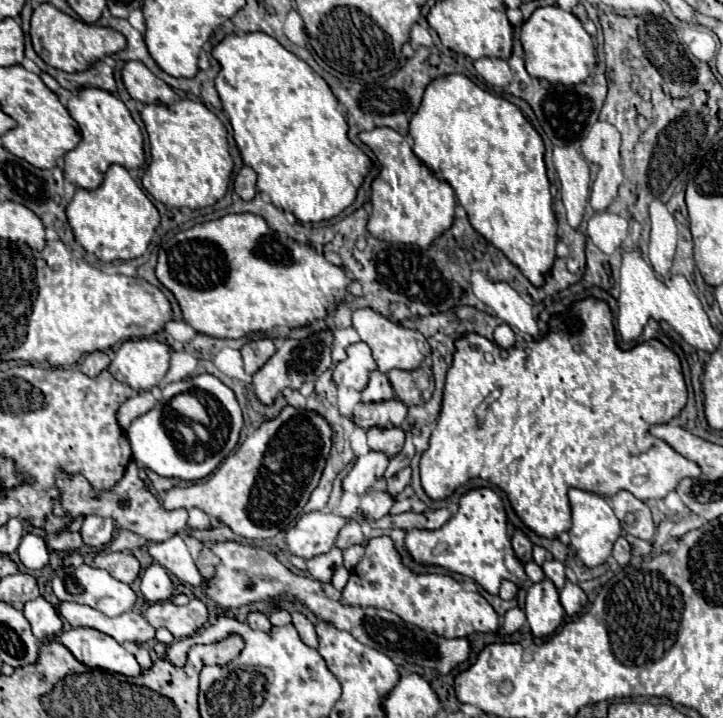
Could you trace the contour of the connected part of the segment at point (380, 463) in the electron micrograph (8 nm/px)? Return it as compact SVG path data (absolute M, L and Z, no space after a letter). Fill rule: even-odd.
M368 452L360 456L354 468L342 480L342 492L352 492L356 496L364 496L376 490L378 482L384 478L388 466L388 458L380 456L380 452Z

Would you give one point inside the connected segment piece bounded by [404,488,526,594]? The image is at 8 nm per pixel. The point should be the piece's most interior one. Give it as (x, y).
(474, 543)

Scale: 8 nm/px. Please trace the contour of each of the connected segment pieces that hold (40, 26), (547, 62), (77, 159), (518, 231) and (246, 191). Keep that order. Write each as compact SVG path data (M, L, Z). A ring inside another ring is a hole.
M40 4L34 10L32 22L30 22L30 36L32 36L32 44L34 44L36 54L48 66L64 70L68 74L84 72L94 62L102 60L104 56L112 56L112 54L126 48L126 38L120 32L116 32L112 28L96 26L96 24L86 24L82 20L74 20L72 16L60 12L52 4Z
M546 6L534 10L534 14L524 22L520 42L526 54L526 70L534 78L544 78L550 84L574 86L584 82L594 68L594 44L590 34L584 30L580 20L560 10L558 6Z
M84 88L80 90L78 96L70 98L66 104L70 116L78 122L80 132L82 132L82 142L64 156L64 178L68 182L72 182L76 188L82 190L96 190L102 182L104 182L104 174L112 164L120 164L126 170L138 170L144 166L146 162L146 154L144 154L144 136L140 132L140 126L134 122L134 118L130 116L128 108L124 106L124 102L120 98L116 98L114 94L106 92L106 90L98 90L98 88Z
M462 74L434 80L420 104L420 112L412 118L410 136L414 138L414 154L444 178L456 192L460 206L466 210L472 228L486 238L488 244L504 252L504 256L536 286L544 286L544 276L556 260L558 224L552 208L550 182L546 178L544 142L518 106L506 98L494 96Z
M244 166L236 180L234 180L234 192L242 198L242 200L252 200L256 196L256 172L248 166Z

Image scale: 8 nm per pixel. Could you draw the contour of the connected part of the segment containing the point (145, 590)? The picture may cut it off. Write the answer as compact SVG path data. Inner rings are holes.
M152 564L140 578L140 590L150 602L168 602L174 596L174 586L168 572L160 564Z

